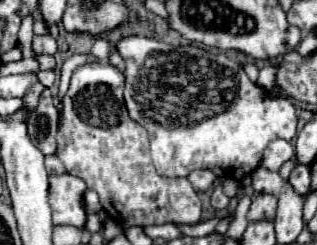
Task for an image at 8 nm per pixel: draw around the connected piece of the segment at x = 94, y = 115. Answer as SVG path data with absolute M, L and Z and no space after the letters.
M87 63L73 73L69 91L63 99L63 121L57 131L57 157L65 165L67 173L81 177L89 189L97 191L107 215L125 229L135 225L145 227L163 223L199 223L201 201L187 177L163 177L155 171L149 155L147 131L127 115L123 103L123 83L123 73L109 63Z

